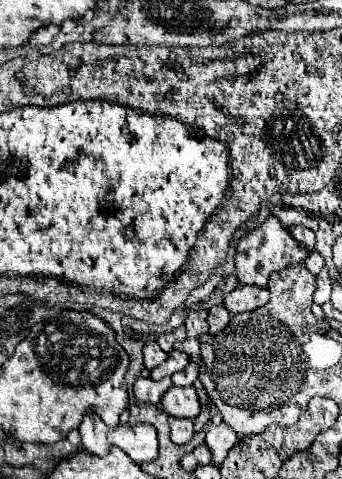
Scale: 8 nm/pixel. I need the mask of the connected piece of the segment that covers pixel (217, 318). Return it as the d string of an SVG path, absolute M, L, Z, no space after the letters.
M214 306L214 308L208 310L208 318L206 320L208 320L208 332L216 334L216 332L220 332L220 328L224 328L228 324L230 314L222 306Z

